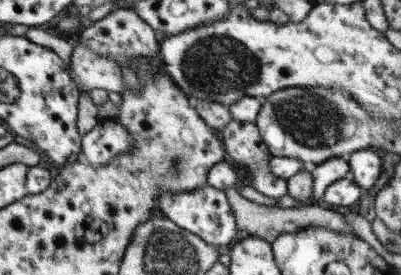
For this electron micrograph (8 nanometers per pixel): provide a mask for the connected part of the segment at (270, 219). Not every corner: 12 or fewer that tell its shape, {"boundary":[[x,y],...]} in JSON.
{"boundary":[[226,188],[241,235],[272,243],[280,234],[322,226],[358,234],[344,215],[318,204],[284,209]]}

